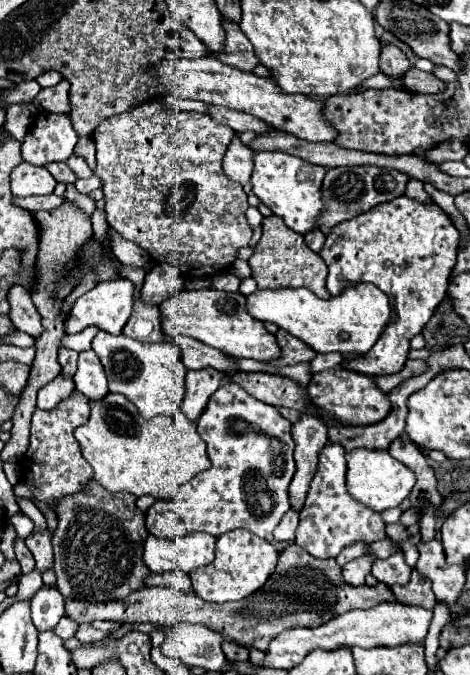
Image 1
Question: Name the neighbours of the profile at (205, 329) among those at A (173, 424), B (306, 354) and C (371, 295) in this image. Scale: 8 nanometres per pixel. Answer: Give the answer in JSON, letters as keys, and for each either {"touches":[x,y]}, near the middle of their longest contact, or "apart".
{"A":"apart","B":{"touches":[279,346]},"C":{"touches":[249,312]}}

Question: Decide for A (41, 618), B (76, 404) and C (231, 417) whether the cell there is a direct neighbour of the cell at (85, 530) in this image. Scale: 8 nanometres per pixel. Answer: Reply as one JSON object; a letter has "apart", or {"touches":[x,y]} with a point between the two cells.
{"A":{"touches":[59,591]},"B":{"touches":[71,493]},"C":{"touches":[145,523]}}

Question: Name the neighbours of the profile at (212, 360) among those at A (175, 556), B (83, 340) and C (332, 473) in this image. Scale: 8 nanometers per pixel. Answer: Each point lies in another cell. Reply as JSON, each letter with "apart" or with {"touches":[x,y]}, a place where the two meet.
{"A":"apart","B":"apart","C":"apart"}

